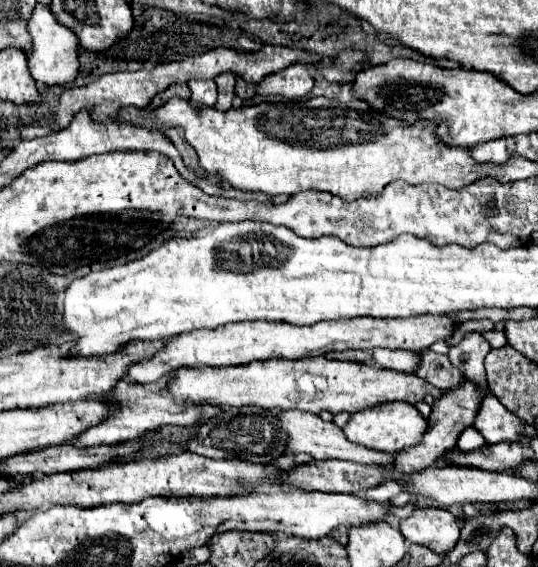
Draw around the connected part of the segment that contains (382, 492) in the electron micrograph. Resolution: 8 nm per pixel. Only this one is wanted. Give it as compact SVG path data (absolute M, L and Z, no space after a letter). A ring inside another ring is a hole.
M385 482L385 484L381 484L379 488L361 492L359 496L361 496L361 498L367 498L367 500L379 500L379 502L385 502L385 500L391 500L393 496L397 496L401 490L403 490L401 484L397 484L397 482Z

